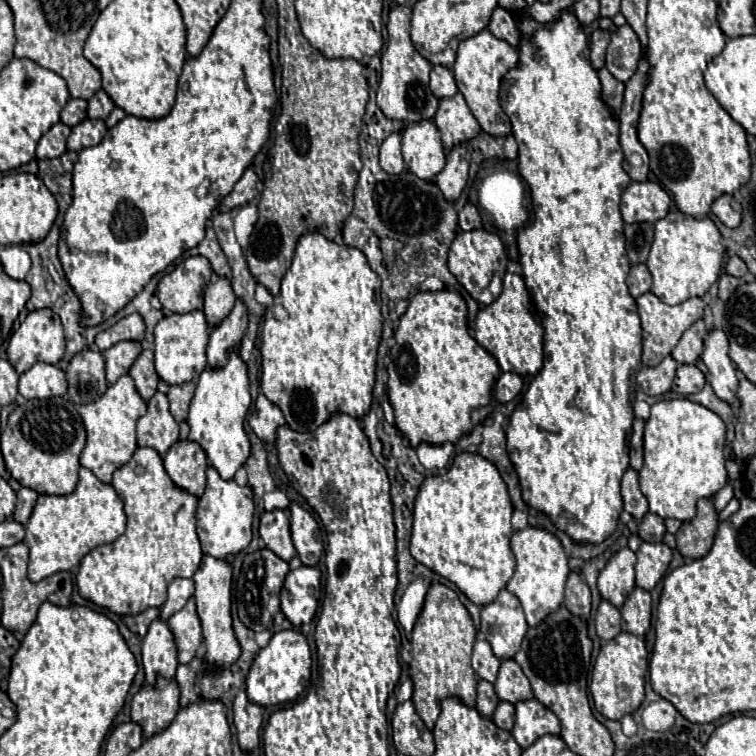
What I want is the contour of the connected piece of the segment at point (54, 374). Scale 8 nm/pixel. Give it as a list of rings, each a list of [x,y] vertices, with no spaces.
[[[35,363],[19,377],[19,393],[25,399],[49,399],[67,393],[65,373],[47,363]]]

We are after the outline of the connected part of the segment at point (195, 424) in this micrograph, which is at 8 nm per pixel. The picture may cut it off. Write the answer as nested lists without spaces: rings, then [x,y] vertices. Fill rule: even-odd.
[[[237,353],[229,355],[225,367],[205,369],[201,373],[187,417],[187,423],[191,427],[189,439],[201,445],[201,449],[209,459],[209,465],[215,467],[225,481],[233,479],[237,469],[243,467],[251,455],[251,443],[243,427],[249,405],[251,405],[251,395],[249,395],[247,367]]]

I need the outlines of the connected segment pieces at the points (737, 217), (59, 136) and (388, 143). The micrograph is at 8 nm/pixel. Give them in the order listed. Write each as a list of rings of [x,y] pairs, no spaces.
[[[731,195],[719,197],[719,199],[713,203],[711,211],[713,211],[713,213],[719,217],[719,221],[721,221],[725,227],[729,227],[729,229],[739,227],[741,219],[743,219],[741,205],[739,205]]]
[[[63,123],[53,125],[37,143],[37,159],[53,159],[53,157],[61,157],[67,149],[67,137],[69,137],[71,129]]]
[[[391,133],[383,141],[379,161],[381,161],[381,167],[389,175],[399,175],[405,171],[405,163],[403,163],[403,155],[401,155],[401,133]]]

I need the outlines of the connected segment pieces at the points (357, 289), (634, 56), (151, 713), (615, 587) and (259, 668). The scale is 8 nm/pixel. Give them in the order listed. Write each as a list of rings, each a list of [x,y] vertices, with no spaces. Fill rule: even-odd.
[[[317,229],[299,237],[293,263],[281,281],[281,293],[277,297],[277,303],[287,309],[287,319],[279,321],[267,309],[261,327],[261,391],[281,407],[291,429],[303,433],[315,431],[333,411],[357,419],[369,411],[383,325],[379,291],[379,275],[367,265],[361,249],[337,245]]]
[[[623,25],[611,35],[605,67],[617,81],[627,83],[637,71],[639,55],[641,55],[641,45],[635,31],[629,25]]]
[[[157,679],[157,685],[143,685],[133,697],[131,721],[141,725],[143,739],[151,739],[155,733],[167,729],[179,711],[179,687],[175,679]]]
[[[625,547],[615,553],[597,579],[599,593],[605,601],[621,607],[629,593],[635,589],[635,553]]]
[[[297,629],[279,631],[271,637],[269,645],[259,649],[247,675],[247,697],[257,705],[279,705],[293,701],[311,679],[311,649],[305,635]]]

